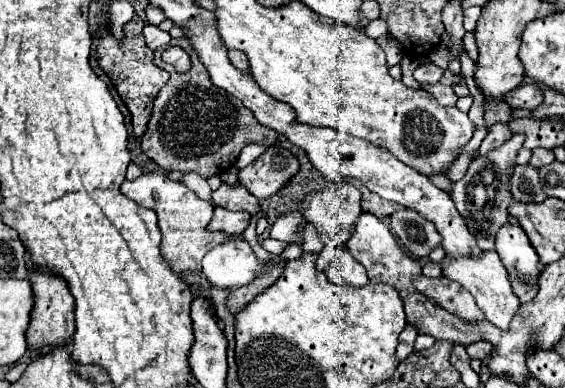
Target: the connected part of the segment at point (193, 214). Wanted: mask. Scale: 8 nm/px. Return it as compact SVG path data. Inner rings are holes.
M146 173L140 175L134 181L124 181L120 191L136 201L142 207L150 207L152 211L156 211L158 215L158 227L162 231L162 245L160 251L162 255L168 259L168 263L172 265L172 269L176 273L184 273L184 271L200 271L202 269L202 257L206 255L206 251L210 251L212 247L224 243L228 239L226 233L220 231L208 231L208 223L212 219L212 209L214 205L208 201L202 201L192 189L188 189L184 183L172 181L168 179L168 175L164 173Z

